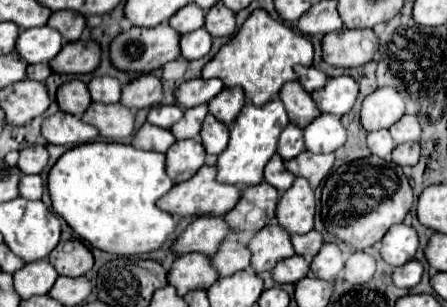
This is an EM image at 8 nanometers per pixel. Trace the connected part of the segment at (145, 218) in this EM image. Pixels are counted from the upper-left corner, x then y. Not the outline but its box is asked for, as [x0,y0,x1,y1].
[48,143,176,255]

